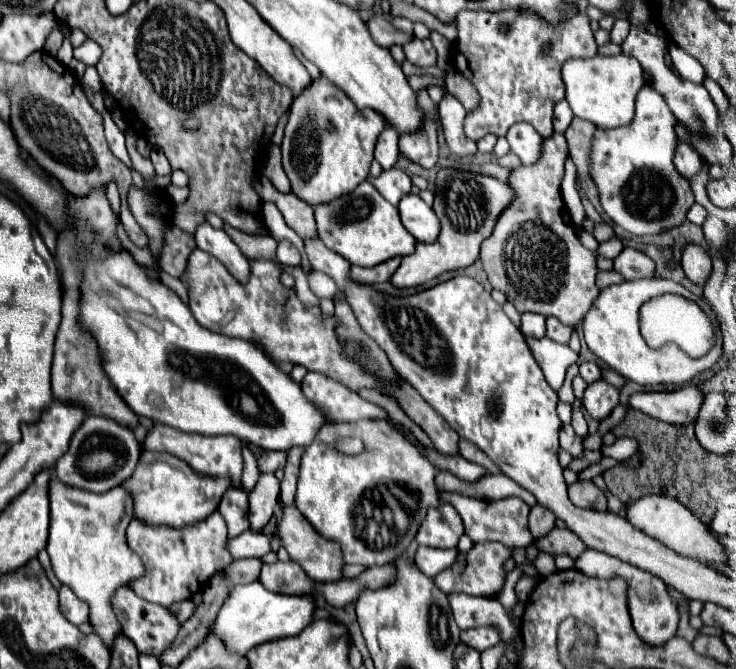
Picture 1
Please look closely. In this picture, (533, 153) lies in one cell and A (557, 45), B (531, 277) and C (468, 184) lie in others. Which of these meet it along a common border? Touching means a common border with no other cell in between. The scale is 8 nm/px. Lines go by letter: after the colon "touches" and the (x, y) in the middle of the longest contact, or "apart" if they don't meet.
A: touches (530, 126)
B: touches (540, 156)
C: apart

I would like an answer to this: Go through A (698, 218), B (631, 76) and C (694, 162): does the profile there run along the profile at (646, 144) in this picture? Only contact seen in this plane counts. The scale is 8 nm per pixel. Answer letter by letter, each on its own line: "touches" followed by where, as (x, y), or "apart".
A: touches (687, 210)
B: touches (630, 121)
C: touches (675, 166)

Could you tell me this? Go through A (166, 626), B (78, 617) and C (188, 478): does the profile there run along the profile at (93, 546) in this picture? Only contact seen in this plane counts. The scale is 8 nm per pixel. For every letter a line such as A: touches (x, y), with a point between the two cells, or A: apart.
A: touches (113, 608)
B: touches (79, 599)
C: touches (132, 498)

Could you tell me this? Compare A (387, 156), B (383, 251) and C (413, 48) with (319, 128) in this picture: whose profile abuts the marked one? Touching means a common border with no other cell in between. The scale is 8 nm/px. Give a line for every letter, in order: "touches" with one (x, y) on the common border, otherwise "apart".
A: touches (377, 141)
B: touches (340, 195)
C: apart

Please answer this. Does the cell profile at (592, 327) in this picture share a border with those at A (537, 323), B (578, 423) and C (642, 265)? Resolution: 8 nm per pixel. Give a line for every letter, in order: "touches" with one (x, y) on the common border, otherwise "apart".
A: apart
B: apart
C: touches (639, 278)

